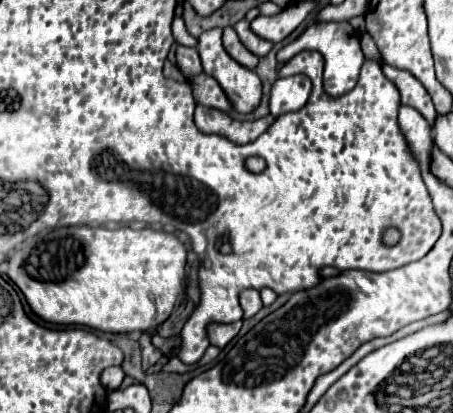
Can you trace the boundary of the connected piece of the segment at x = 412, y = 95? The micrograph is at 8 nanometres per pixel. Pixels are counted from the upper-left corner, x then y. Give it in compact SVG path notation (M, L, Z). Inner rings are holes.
M381 64L381 70L387 78L391 78L395 82L395 86L399 88L401 92L401 102L407 104L407 106L415 106L419 112L423 112L423 116L427 120L435 120L437 112L433 108L433 102L431 102L431 96L427 94L427 90L423 90L423 84L407 70L399 70L399 68L393 68L389 64Z

